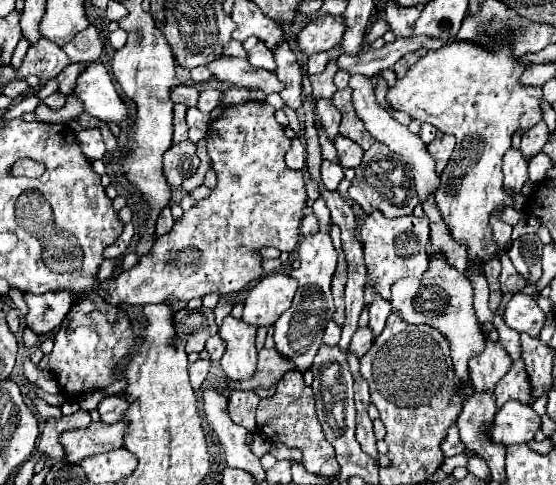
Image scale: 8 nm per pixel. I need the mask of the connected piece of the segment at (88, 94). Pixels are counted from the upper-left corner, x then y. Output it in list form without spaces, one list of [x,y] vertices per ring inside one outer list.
[[[94,61],[86,67],[76,81],[74,93],[84,101],[84,111],[92,117],[114,121],[118,125],[130,119],[128,105],[120,99],[108,69],[100,61]]]

